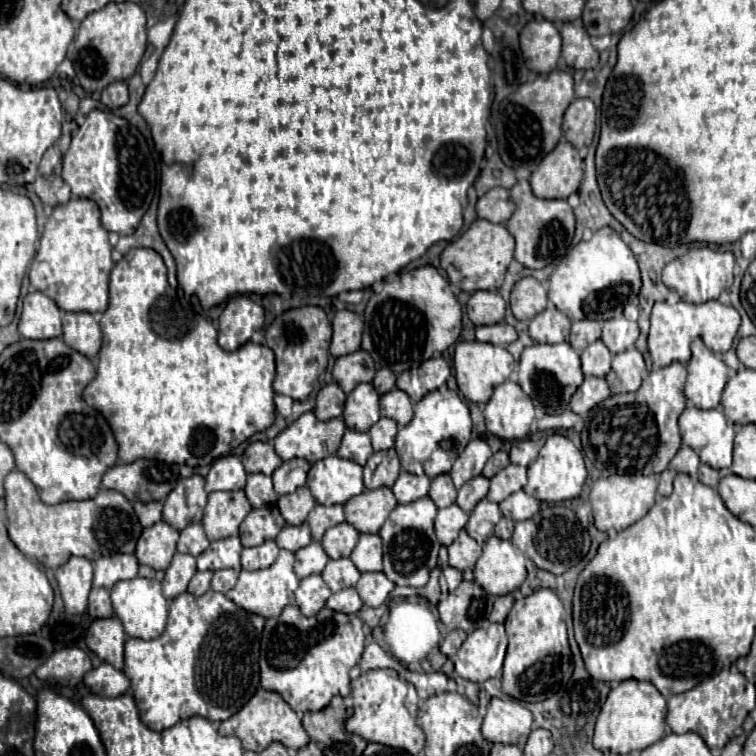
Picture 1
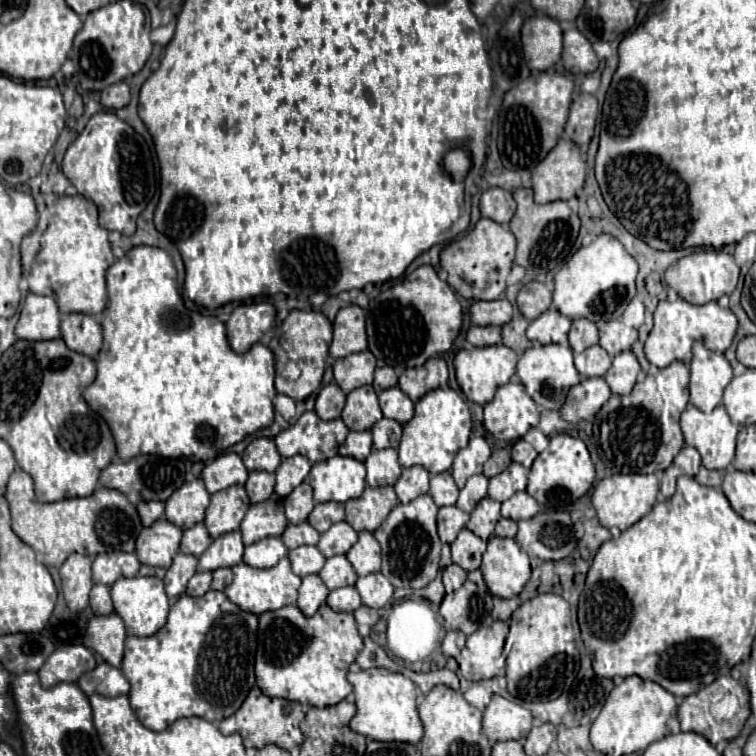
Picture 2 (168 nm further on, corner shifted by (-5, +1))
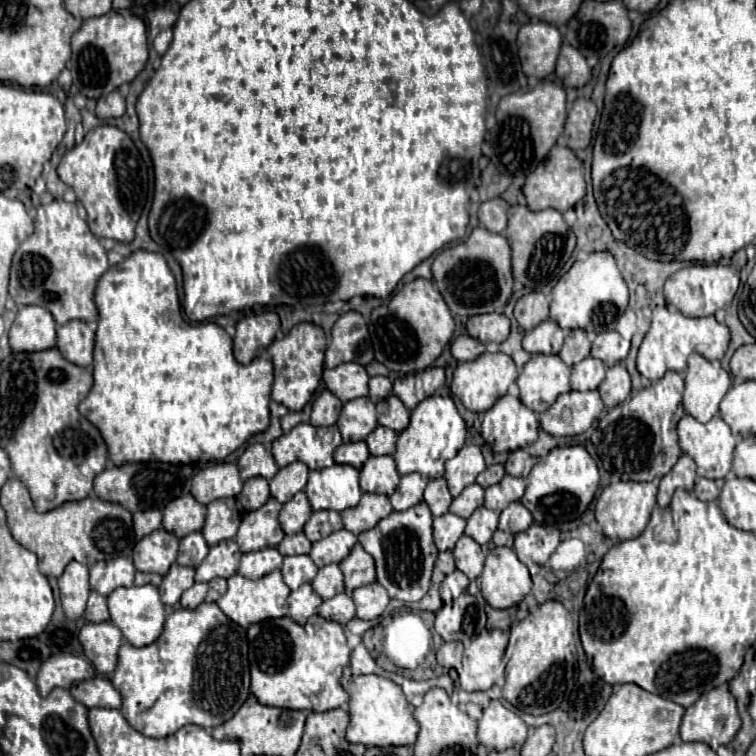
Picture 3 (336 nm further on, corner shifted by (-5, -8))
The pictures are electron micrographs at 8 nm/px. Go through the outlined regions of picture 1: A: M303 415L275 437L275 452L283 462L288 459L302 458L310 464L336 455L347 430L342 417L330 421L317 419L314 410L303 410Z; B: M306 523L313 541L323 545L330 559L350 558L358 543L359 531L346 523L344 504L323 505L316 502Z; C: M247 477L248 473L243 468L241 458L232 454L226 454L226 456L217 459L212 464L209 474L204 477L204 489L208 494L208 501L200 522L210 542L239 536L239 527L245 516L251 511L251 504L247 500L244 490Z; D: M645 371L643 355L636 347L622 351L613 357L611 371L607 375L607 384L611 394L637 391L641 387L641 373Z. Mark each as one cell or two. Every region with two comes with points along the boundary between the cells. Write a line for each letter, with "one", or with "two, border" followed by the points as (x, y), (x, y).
A: one
B: two, border (345, 522), (339, 522), (335, 526), (331, 526), (322, 535), (320, 541)
C: two, border (243, 490), (213, 490), (208, 494)
D: one

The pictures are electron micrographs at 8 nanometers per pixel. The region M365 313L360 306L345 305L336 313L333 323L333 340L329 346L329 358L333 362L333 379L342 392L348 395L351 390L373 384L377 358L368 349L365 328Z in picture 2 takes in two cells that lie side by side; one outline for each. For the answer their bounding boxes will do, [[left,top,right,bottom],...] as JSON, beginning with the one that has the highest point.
[[329,305,368,361],[333,349,377,395]]

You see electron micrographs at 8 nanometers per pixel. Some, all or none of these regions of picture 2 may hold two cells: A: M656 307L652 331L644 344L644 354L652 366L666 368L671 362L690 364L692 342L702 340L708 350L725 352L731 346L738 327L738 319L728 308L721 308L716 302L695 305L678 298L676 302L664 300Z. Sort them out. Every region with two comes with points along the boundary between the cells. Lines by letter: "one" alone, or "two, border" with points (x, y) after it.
A: one

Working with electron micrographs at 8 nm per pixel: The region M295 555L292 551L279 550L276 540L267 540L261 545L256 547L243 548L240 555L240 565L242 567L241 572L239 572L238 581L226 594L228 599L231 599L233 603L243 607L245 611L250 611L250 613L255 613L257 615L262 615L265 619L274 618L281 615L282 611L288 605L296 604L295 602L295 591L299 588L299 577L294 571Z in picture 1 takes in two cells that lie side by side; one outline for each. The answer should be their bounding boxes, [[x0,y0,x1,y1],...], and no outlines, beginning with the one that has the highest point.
[[240,540,279,571],[226,550,300,620]]

